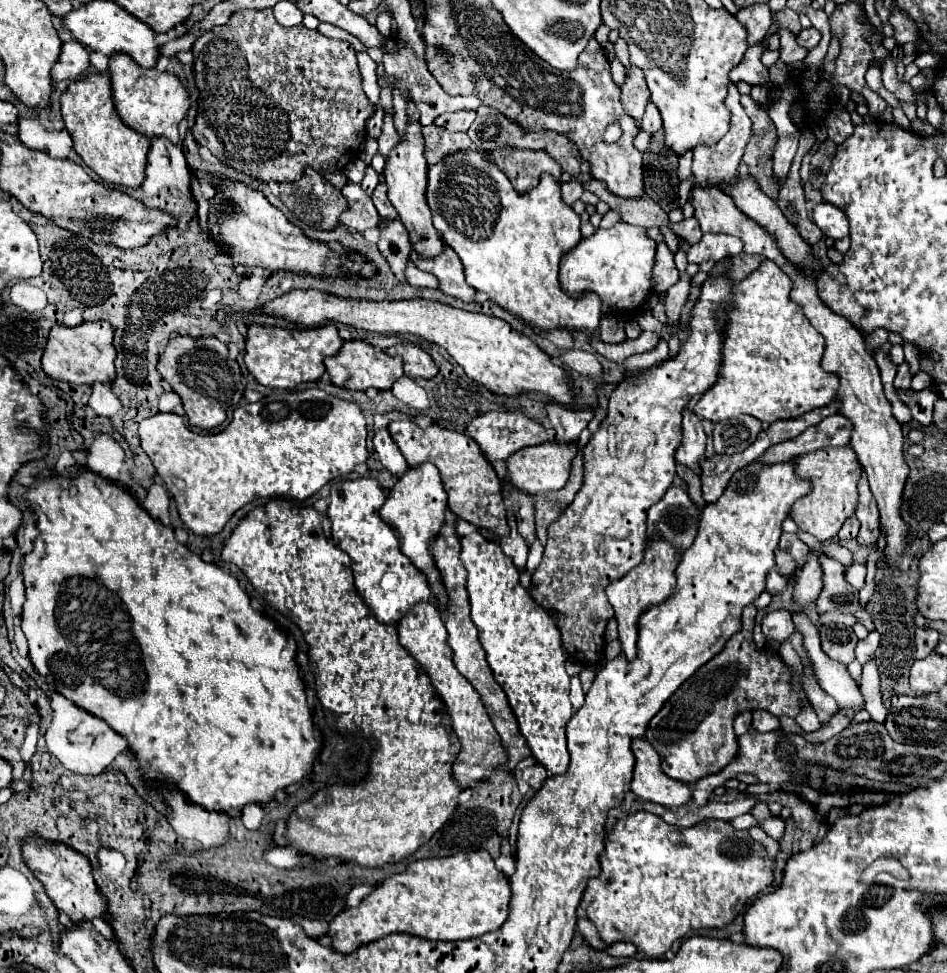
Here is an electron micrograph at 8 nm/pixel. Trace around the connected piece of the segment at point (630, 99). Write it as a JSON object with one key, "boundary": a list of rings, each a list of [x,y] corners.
{"boundary":[[[630,65],[628,73],[626,73],[626,81],[622,83],[620,91],[622,91],[620,103],[622,103],[624,111],[640,123],[640,119],[644,115],[646,101],[650,99],[650,91],[648,91],[648,85],[646,85],[644,73],[638,67]]]}

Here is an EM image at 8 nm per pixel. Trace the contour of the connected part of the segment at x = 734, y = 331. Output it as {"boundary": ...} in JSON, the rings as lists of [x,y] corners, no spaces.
{"boundary":[[[764,259],[746,279],[732,285],[732,299],[722,307],[718,315],[724,319],[724,343],[718,381],[700,397],[694,413],[708,421],[724,421],[738,415],[752,415],[762,423],[774,423],[780,419],[794,419],[812,409],[832,403],[838,389],[838,377],[826,375],[820,367],[824,353],[824,337],[810,325],[798,303],[790,301],[792,281],[782,273],[774,261]]]}

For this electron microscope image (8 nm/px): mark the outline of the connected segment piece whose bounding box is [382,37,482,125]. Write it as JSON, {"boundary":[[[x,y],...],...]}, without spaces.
{"boundary":[[[394,37],[396,41],[396,47],[398,51],[396,53],[384,53],[384,59],[382,59],[382,65],[388,73],[394,73],[394,77],[398,77],[402,81],[402,85],[398,85],[398,91],[400,93],[408,93],[412,97],[412,101],[418,105],[420,109],[420,123],[422,125],[430,125],[434,123],[436,117],[440,117],[442,113],[446,111],[460,111],[460,109],[478,109],[482,105],[482,101],[478,97],[450,97],[448,93],[444,93],[438,85],[438,81],[434,81],[434,77],[428,73],[424,61],[412,51],[412,49],[406,49],[406,41],[402,41],[400,37]]]}

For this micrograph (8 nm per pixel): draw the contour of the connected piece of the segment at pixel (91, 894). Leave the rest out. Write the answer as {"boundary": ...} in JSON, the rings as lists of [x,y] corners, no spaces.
{"boundary":[[[26,841],[26,845],[22,845],[22,855],[32,873],[44,883],[46,893],[58,911],[66,913],[76,925],[82,921],[92,921],[94,917],[110,921],[108,899],[98,891],[92,865],[84,855],[74,849],[66,849],[66,845],[42,845],[42,841]]]}

